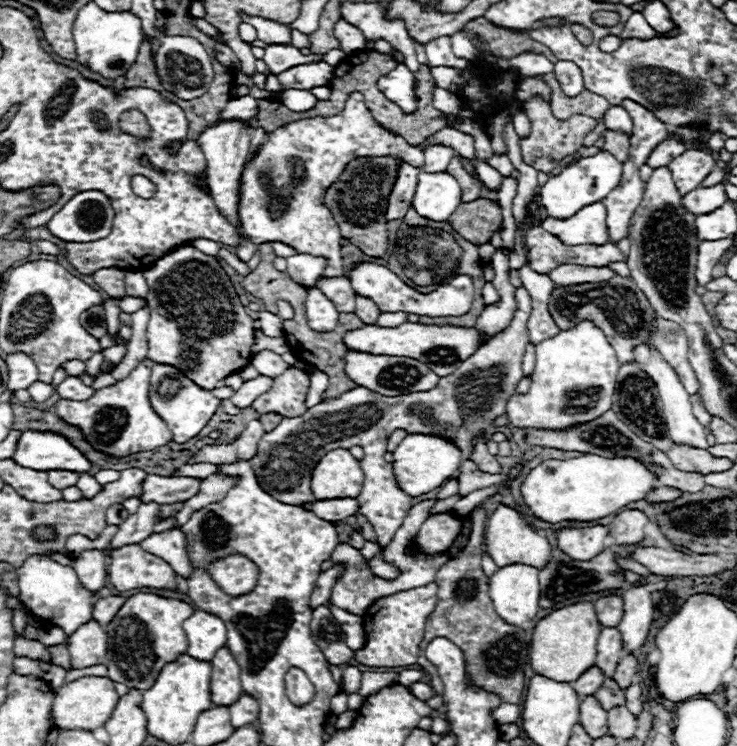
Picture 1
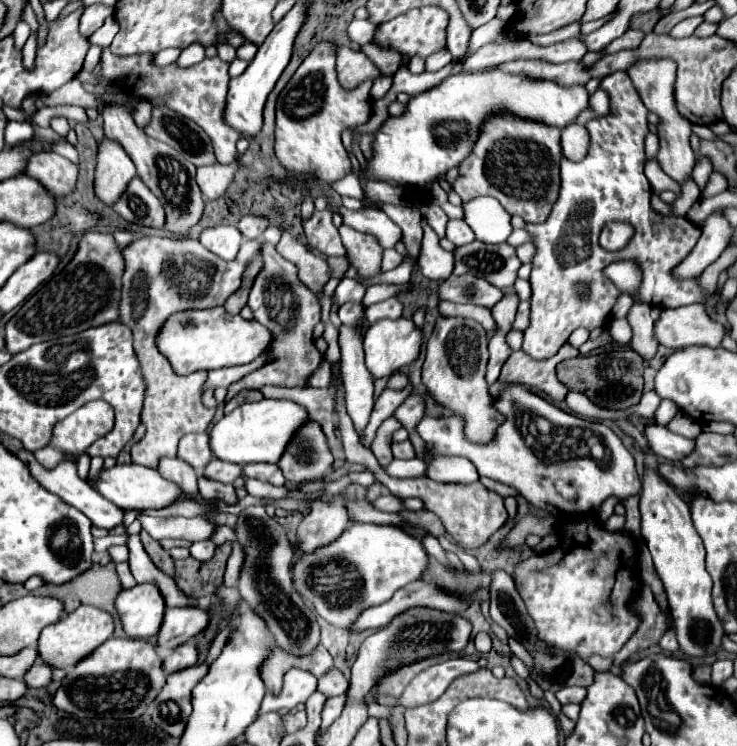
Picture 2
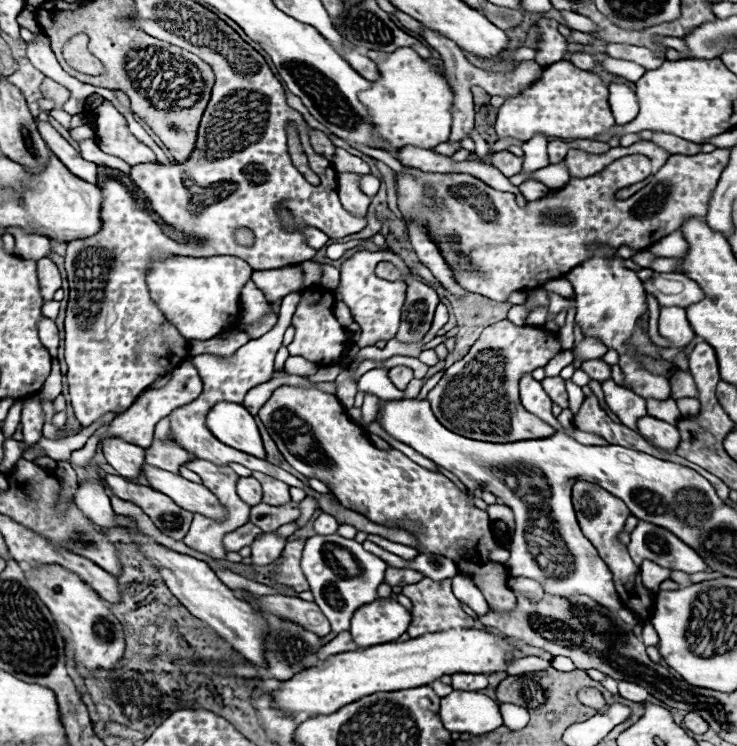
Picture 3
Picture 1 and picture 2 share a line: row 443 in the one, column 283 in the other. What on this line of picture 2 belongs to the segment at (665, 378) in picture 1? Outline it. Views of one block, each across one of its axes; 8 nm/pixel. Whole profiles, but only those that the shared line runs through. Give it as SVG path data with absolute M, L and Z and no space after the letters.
M292 668L284 674L284 684L280 694L266 694L260 706L260 712L272 712L280 708L296 708L298 704L304 704L308 696L316 690L316 676L308 674L306 670Z

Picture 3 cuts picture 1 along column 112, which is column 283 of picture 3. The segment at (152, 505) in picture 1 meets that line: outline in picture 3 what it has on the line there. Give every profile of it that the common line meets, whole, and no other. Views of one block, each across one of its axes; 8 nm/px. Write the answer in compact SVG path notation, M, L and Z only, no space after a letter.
M276 530L274 532L262 532L260 538L252 544L252 564L266 566L280 558L282 550L286 546L286 538L282 538Z

